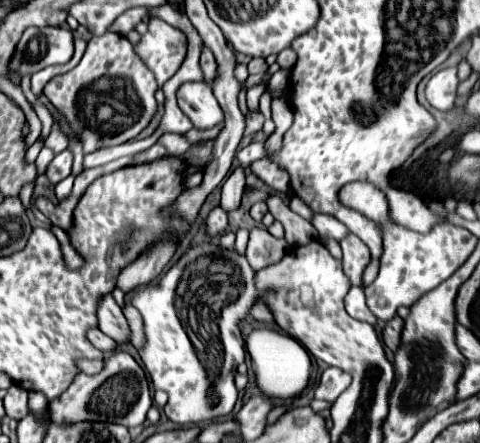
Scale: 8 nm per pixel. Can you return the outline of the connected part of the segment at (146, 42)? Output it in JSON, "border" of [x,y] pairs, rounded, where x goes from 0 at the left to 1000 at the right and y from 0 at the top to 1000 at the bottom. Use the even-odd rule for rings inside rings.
{"border":[[[313,43],[308,74],[283,102],[283,120],[321,160],[325,183],[338,196],[388,129],[388,79],[333,43]]]}

